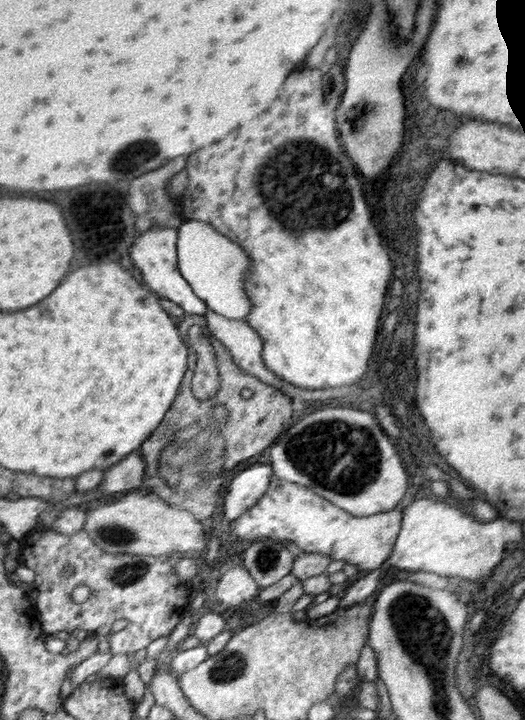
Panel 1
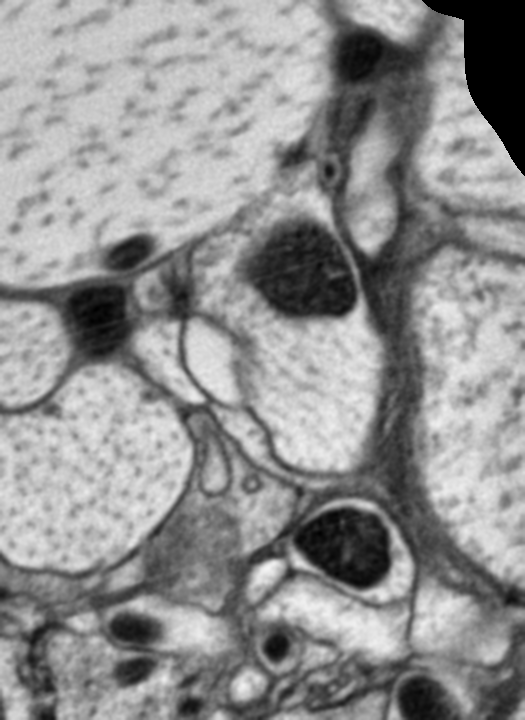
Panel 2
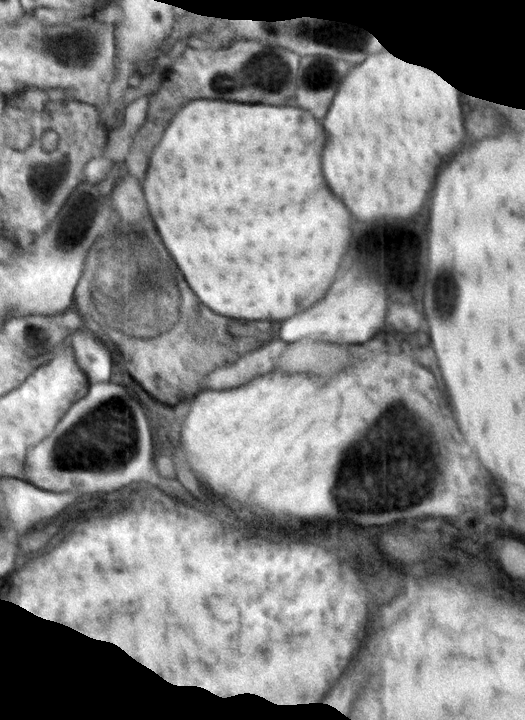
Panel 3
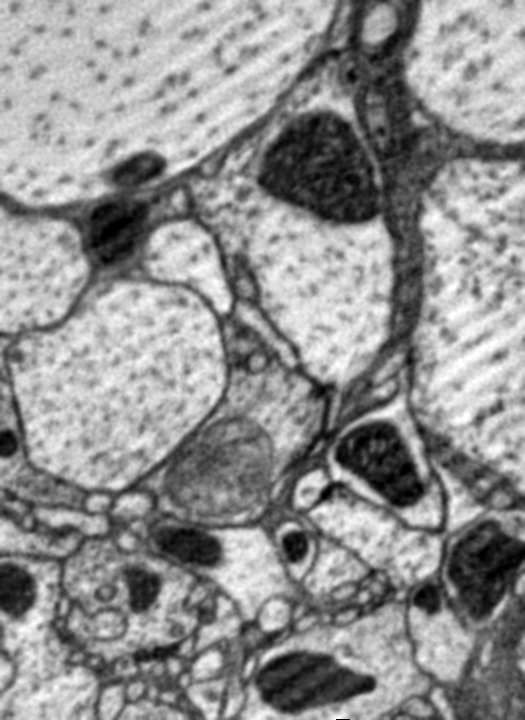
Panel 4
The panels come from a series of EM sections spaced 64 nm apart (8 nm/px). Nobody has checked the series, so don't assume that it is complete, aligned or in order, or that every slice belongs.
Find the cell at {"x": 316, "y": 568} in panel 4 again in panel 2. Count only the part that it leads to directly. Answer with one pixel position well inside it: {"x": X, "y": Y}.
{"x": 315, "y": 654}

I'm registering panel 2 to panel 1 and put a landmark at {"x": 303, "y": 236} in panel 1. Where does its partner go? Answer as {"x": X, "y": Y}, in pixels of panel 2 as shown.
{"x": 307, "y": 326}

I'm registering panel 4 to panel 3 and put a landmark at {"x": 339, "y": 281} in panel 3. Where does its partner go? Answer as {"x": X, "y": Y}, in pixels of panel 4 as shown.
{"x": 161, "y": 274}

